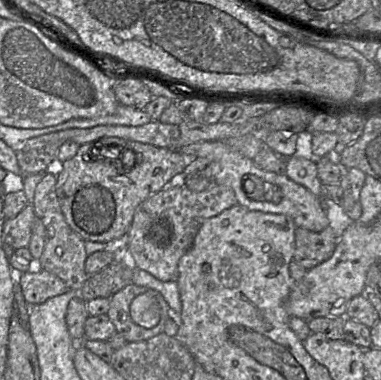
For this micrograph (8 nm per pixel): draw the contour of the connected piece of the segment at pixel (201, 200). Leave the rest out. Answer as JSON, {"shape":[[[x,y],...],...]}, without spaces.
{"shape":[[[214,181],[201,192],[190,190],[184,183],[174,183],[155,193],[138,207],[127,233],[129,250],[136,267],[161,281],[176,281],[179,260],[192,244],[202,224],[236,204],[234,192]]]}

